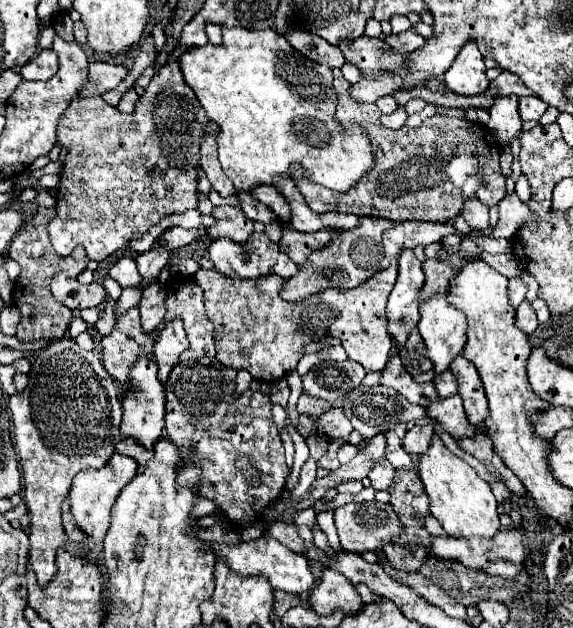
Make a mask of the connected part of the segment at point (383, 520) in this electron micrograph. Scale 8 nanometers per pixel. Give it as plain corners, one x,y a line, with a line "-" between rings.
363,501
363,503
347,503
335,509
335,525
341,539
341,547
345,551
363,553
363,551
383,551
385,543
401,543
405,527
401,525
397,513
391,503
381,501

